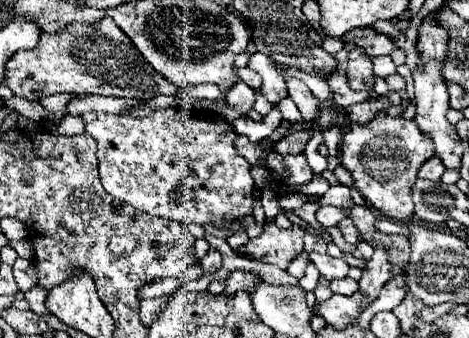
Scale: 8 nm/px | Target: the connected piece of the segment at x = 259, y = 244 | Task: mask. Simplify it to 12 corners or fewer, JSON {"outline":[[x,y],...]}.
{"outline":[[267,220],[237,250],[285,270],[303,250],[305,230]]}

